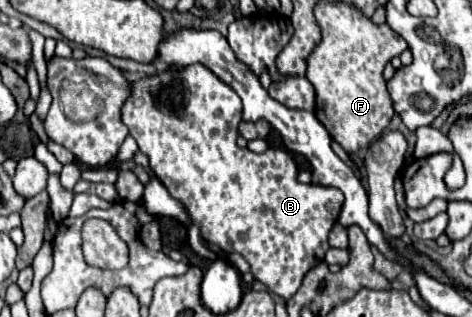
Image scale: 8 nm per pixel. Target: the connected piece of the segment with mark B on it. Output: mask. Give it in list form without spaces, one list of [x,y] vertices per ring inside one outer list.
[[[204,65],[166,69],[158,75],[134,81],[130,87],[132,95],[122,107],[122,121],[136,139],[140,151],[148,157],[152,173],[162,181],[168,193],[184,205],[192,223],[200,229],[202,239],[222,251],[240,253],[250,263],[252,275],[272,293],[288,301],[302,285],[306,271],[322,263],[330,249],[328,233],[342,209],[342,191],[336,187],[300,183],[296,179],[298,167],[284,149],[268,149],[260,155],[250,149],[240,149],[236,139],[242,101],[232,87]]]

